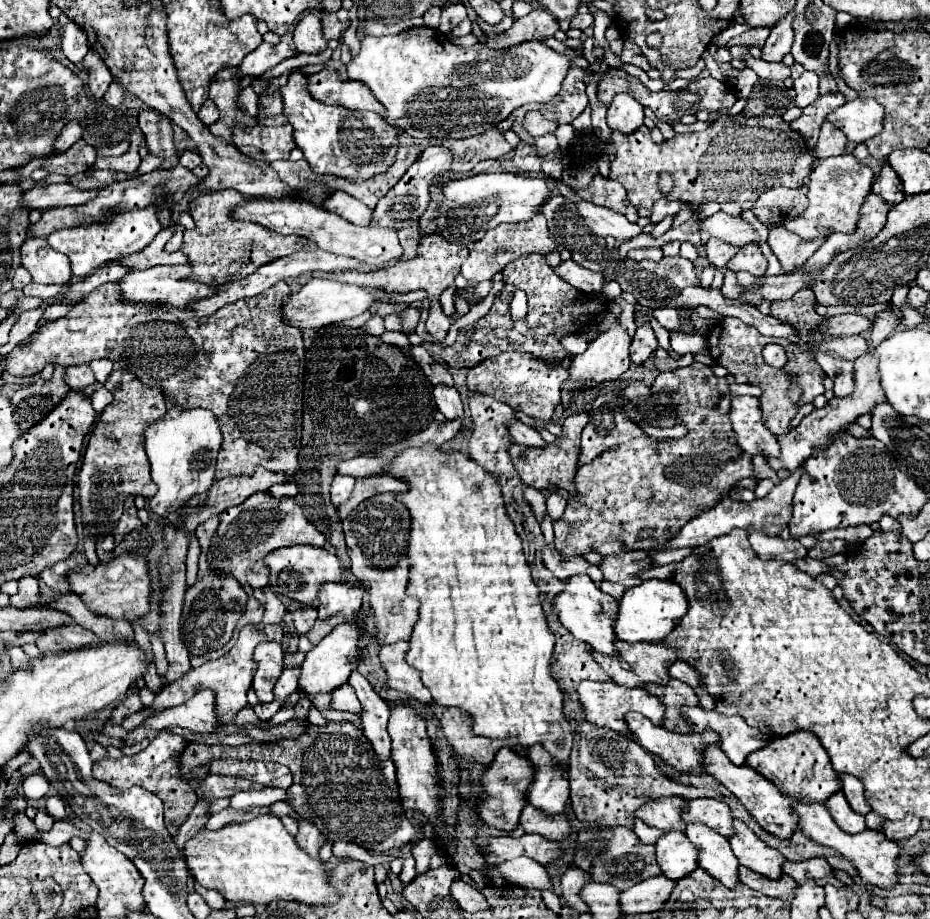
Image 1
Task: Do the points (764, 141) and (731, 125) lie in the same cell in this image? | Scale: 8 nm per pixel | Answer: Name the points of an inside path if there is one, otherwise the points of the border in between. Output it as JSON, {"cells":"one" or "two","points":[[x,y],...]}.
{"cells":"one","points":[[748,133]]}

